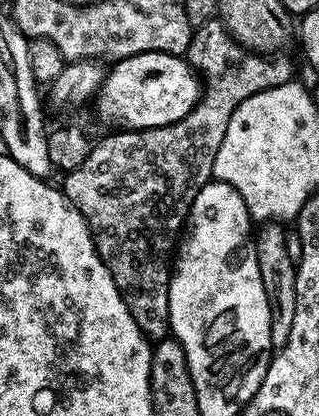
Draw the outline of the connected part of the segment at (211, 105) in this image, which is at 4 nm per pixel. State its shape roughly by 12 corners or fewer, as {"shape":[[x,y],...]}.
{"shape":[[218,19],[171,125],[114,131],[64,177],[132,319],[170,333],[172,254],[232,113],[295,76]]}

